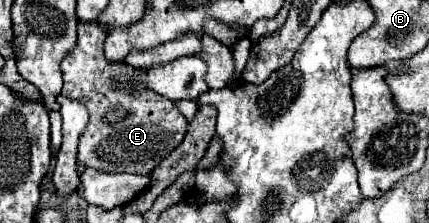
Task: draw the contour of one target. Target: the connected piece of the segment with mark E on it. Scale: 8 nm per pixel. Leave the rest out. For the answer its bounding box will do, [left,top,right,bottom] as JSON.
[61,23,187,175]

